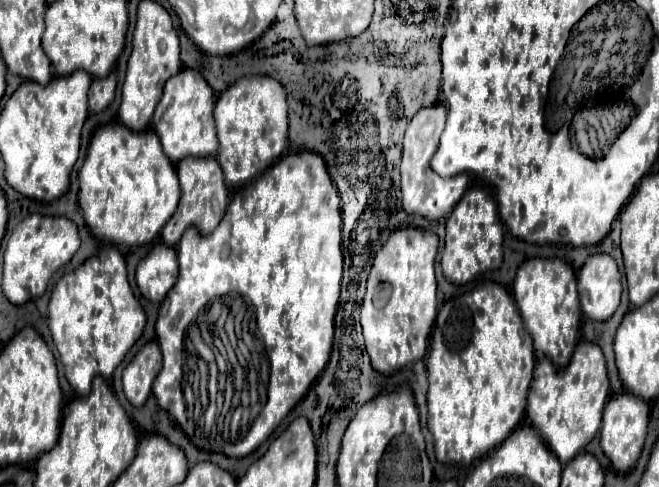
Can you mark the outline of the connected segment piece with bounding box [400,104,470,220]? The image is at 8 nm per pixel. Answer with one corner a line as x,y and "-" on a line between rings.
442,104
420,108
410,120
404,136
404,152
402,152
402,164
400,164
402,206
408,214
420,214
428,220
446,218
448,212
452,212
452,208
460,200
460,196
466,192
466,186
470,182
470,176
466,172
454,178
442,178
430,166
430,160
438,150
438,138
444,130
444,124
446,124
446,108

